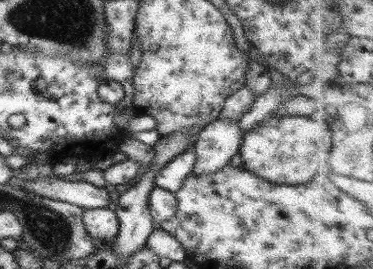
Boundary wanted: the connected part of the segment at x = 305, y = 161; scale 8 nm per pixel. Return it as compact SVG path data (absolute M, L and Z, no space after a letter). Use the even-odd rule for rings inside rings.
M301 107L294 115L271 115L267 119L258 122L252 129L243 133L242 141L238 148L242 163L240 167L253 173L259 178L276 185L300 185L309 182L312 178L319 178L318 175L324 175L332 171L329 164L331 149L333 148L333 131L330 129L330 122L313 120L307 116L307 108Z

